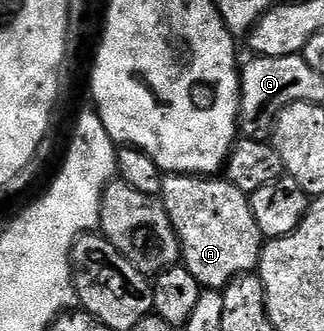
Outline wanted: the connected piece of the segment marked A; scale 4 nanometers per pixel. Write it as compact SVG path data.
M166 174L162 178L160 199L182 247L181 263L203 289L225 289L238 276L253 273L257 269L264 238L260 234L260 226L256 226L256 218L252 218L249 195L232 186L229 180L193 174Z

